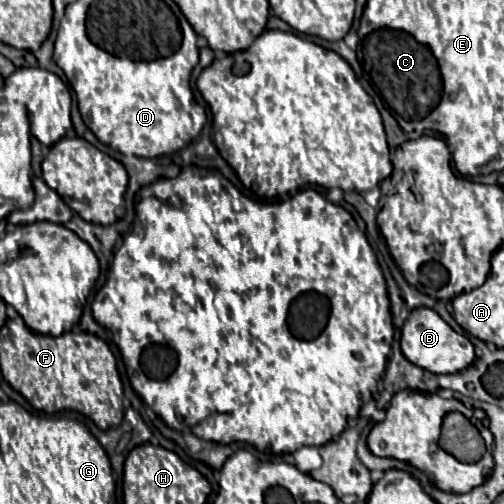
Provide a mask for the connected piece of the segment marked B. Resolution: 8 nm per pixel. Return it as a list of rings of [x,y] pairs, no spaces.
[[[418,307],[410,311],[410,317],[402,327],[400,347],[410,363],[432,373],[458,373],[474,361],[474,347],[468,337],[456,333],[434,309],[428,307]]]

